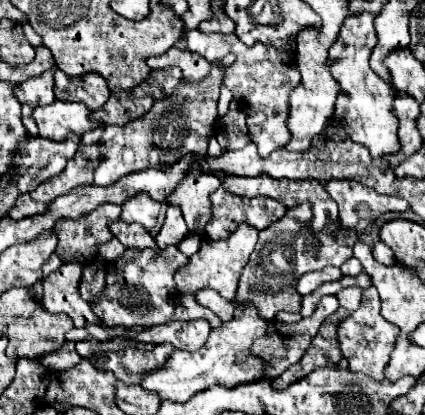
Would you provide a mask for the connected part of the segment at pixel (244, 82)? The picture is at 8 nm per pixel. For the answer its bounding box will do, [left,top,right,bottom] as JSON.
[186,30,300,156]

